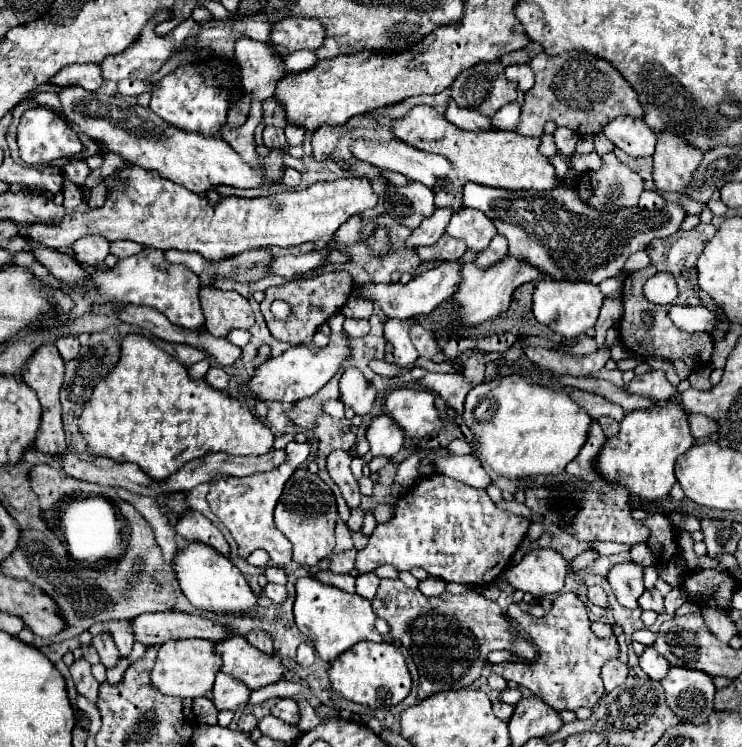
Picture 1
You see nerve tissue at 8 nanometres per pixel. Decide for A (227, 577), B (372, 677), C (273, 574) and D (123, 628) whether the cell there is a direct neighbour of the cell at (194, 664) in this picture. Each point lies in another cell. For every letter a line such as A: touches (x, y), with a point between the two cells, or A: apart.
A: apart
B: apart
C: apart
D: apart

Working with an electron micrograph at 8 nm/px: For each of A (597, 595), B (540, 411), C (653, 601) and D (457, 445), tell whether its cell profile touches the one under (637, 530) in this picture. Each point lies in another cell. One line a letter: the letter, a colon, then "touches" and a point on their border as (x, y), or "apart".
A: apart
B: touches (581, 448)
C: apart
D: apart

